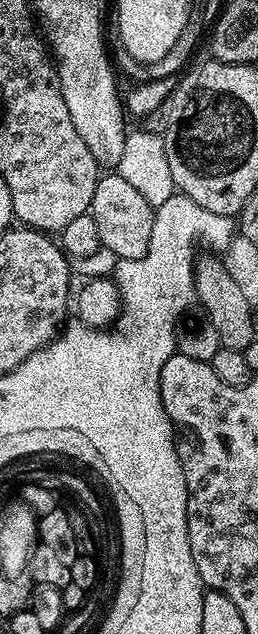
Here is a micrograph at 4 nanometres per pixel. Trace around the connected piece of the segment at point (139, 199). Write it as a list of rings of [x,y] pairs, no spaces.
[[[111,171],[100,176],[97,191],[93,191],[90,215],[97,223],[97,235],[101,235],[101,246],[108,249],[119,261],[140,261],[149,251],[149,235],[153,235],[155,209],[145,199],[145,195],[121,179],[118,172]]]

